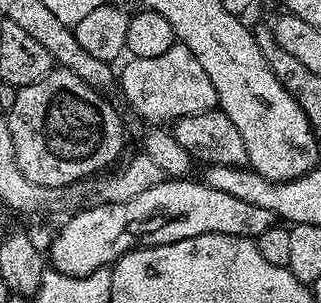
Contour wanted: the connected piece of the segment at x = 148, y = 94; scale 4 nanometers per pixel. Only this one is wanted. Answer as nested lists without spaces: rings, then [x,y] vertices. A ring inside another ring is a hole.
[[[182,45],[166,49],[166,53],[159,57],[129,58],[127,62],[128,64],[118,71],[118,91],[124,94],[124,99],[132,106],[133,113],[141,115],[148,125],[168,125],[187,115],[210,111],[217,106],[216,90],[210,77],[206,77],[206,69],[202,69],[198,57],[194,57],[194,53],[190,53],[190,49]]]

